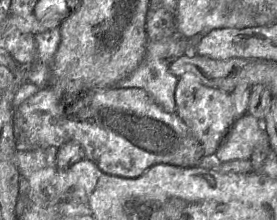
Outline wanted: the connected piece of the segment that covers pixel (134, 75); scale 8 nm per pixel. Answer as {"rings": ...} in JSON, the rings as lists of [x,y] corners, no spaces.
{"rings":[[[174,35],[159,41],[148,41],[145,55],[139,66],[113,87],[140,88],[166,112],[176,113],[175,90],[179,77],[171,73],[167,53]]]}

